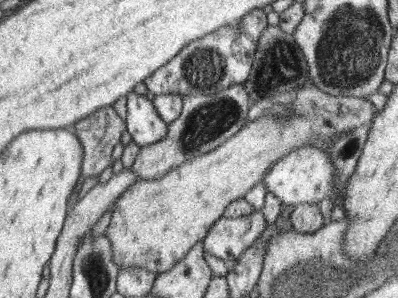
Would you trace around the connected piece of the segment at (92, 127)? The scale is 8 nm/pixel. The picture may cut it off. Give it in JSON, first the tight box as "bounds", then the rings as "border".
{"bounds":[72,106,127,179],"border":[[[111,106],[98,109],[72,128],[85,147],[84,179],[98,177],[106,167],[110,167],[112,151],[121,142],[124,130],[127,130],[126,121],[117,117]]]}

